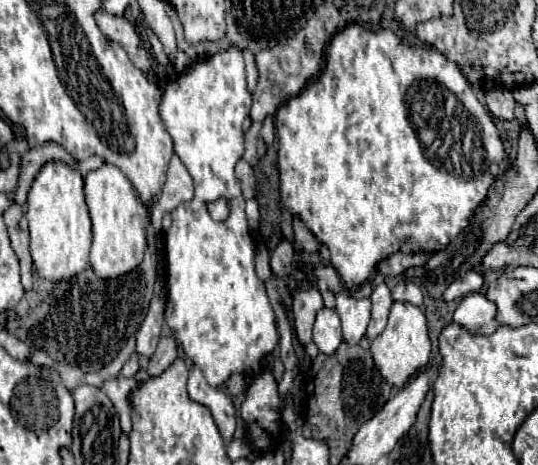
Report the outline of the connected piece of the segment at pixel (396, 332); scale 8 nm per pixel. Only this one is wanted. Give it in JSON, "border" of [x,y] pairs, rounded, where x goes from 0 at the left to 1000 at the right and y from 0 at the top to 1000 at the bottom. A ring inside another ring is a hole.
{"border":[[[732,647],[717,708],[699,729],[688,733],[688,755],[691,755],[703,798],[732,832],[747,832],[781,789],[796,781],[799,751],[803,751],[803,738],[796,725],[792,682],[784,665],[766,652],[751,652],[751,647]]]}

